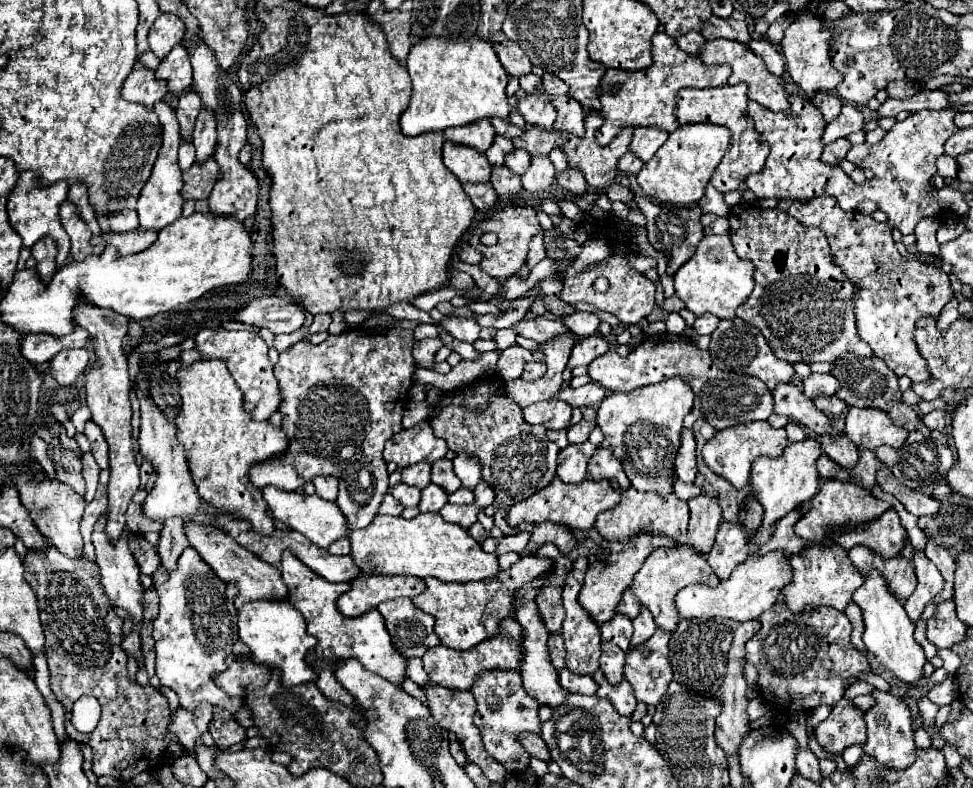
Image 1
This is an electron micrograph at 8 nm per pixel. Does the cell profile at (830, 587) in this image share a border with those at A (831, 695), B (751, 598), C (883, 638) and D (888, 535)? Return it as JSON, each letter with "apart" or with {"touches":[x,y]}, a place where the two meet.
{"A":{"touches":[808,610]},"B":{"touches":[791,576]},"C":{"touches":[856,588]},"D":{"touches":[839,545]}}

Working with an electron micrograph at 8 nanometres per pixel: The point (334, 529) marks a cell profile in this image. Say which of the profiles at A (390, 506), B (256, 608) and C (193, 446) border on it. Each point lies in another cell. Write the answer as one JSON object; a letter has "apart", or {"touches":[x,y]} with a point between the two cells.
{"A":"apart","B":"apart","C":{"touches":[263,499]}}

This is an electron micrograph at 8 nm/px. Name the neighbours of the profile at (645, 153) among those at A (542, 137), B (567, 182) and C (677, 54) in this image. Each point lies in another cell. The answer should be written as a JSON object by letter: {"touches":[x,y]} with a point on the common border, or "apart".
{"A":"apart","B":"apart","C":{"touches":[653,127]}}

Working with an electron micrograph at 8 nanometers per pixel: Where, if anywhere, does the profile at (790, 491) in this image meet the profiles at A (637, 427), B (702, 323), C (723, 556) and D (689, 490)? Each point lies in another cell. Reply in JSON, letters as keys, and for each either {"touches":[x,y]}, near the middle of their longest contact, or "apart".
{"A":"apart","B":"apart","C":{"touches":[748,544]},"D":"apart"}

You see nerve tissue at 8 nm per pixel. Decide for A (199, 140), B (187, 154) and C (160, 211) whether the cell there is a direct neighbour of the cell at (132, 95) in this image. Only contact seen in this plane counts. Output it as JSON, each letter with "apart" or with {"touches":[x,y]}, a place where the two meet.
{"A":"apart","B":"apart","C":{"touches":[159,100]}}

